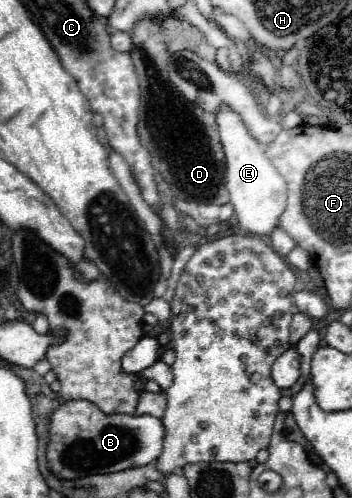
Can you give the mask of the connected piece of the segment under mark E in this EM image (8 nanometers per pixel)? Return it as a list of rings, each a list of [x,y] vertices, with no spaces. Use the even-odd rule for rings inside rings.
[[[222,106],[216,114],[216,122],[220,130],[220,142],[226,152],[226,188],[230,192],[230,204],[234,206],[238,226],[248,234],[270,236],[278,228],[280,216],[286,208],[286,180],[264,156],[264,146],[250,136],[234,110]]]

